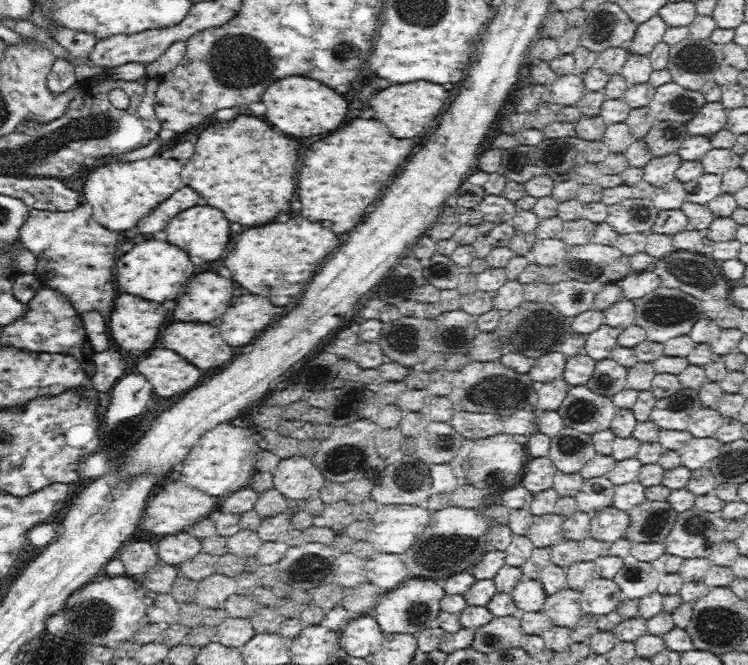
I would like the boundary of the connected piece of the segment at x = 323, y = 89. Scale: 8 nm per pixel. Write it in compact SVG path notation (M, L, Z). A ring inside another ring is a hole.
M288 76L266 88L262 102L266 106L266 120L274 122L282 132L292 136L314 136L328 130L334 130L342 124L346 116L346 100L336 94L332 88L318 80L308 80L304 76Z

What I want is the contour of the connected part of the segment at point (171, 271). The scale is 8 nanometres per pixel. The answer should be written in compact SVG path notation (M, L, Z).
M144 240L116 262L120 288L128 294L136 294L154 302L174 300L178 292L184 290L180 284L188 282L188 278L194 274L194 268L196 266L190 262L188 254L182 248L160 240Z

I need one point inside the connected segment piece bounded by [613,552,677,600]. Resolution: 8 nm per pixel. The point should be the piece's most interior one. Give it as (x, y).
(636, 579)

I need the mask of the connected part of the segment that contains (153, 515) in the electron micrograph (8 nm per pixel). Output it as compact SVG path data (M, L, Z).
M184 482L166 484L166 490L154 498L150 508L142 514L142 528L156 535L186 532L214 511L214 497L198 492Z

